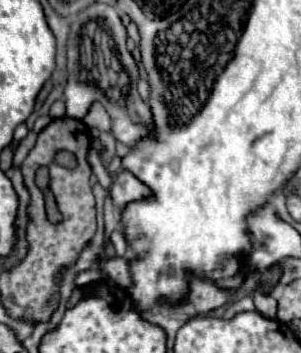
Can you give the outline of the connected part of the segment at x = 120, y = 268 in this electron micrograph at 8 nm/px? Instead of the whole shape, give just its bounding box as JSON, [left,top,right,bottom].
[102,257,130,287]

